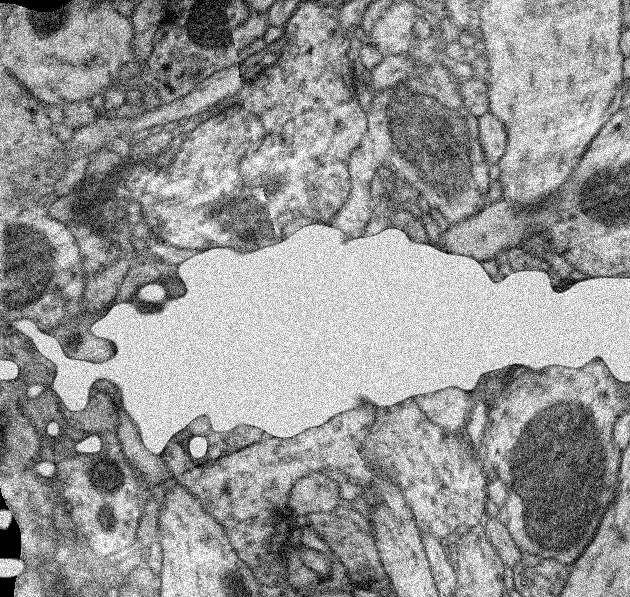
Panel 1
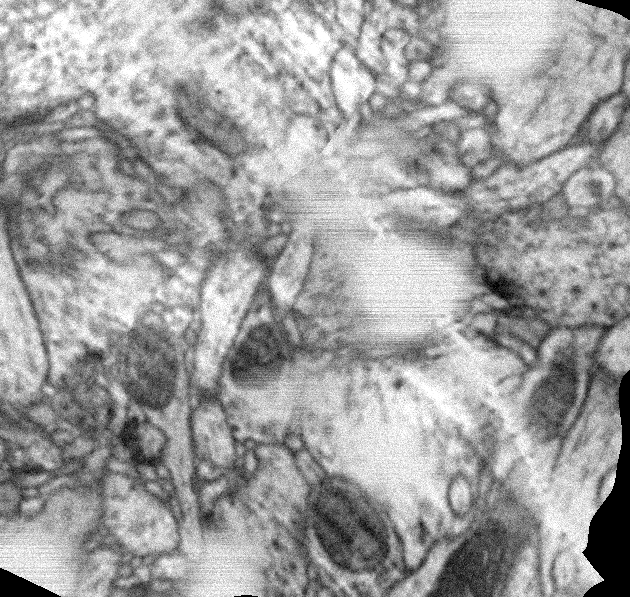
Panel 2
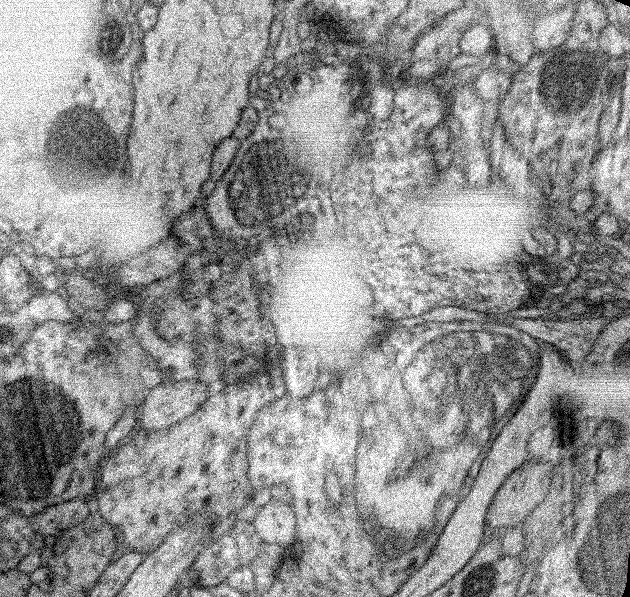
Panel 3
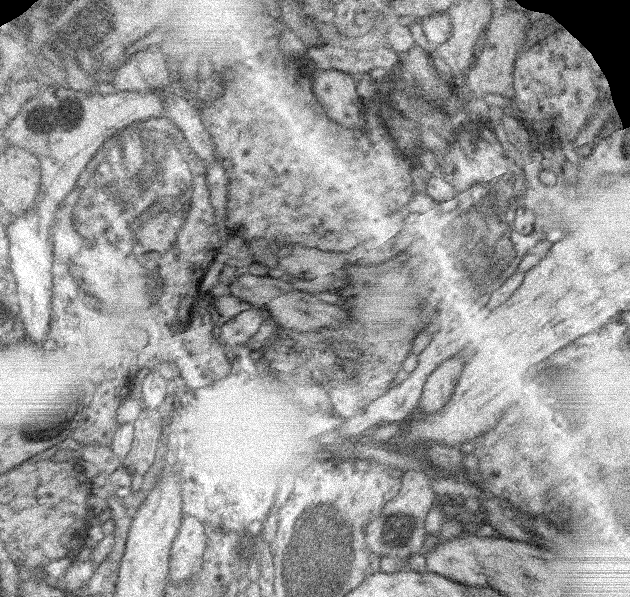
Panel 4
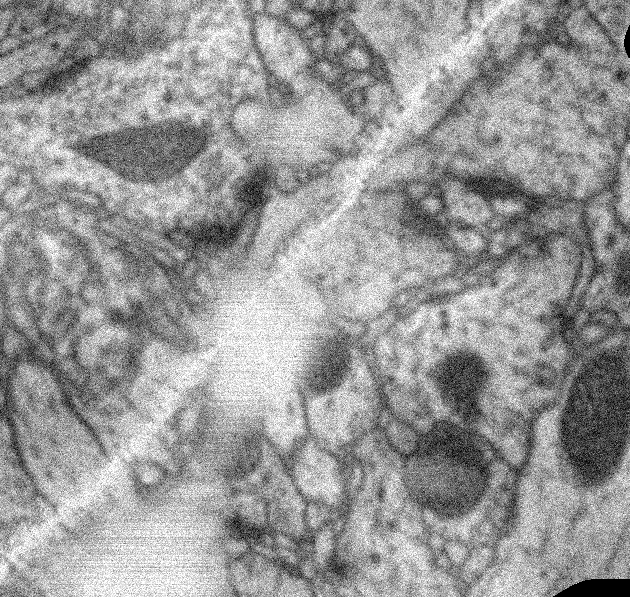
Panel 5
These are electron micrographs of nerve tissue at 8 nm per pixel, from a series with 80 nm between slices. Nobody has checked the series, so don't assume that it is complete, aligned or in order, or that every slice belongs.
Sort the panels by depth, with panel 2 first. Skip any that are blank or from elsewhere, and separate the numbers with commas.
2, 5, 1, 3, 4

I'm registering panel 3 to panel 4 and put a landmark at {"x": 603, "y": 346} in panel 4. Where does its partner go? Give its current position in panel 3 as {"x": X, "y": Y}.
{"x": 114, "y": 79}

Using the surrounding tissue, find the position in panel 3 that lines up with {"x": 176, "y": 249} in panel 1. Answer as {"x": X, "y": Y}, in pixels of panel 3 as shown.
{"x": 496, "y": 315}

